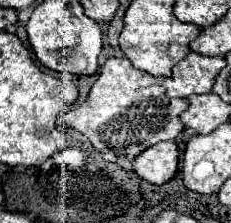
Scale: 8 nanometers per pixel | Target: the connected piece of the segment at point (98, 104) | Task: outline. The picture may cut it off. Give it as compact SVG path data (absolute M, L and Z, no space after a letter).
M108 58L100 66L100 74L80 106L66 112L68 124L82 132L98 152L124 148L126 158L138 156L148 146L162 140L174 140L184 128L180 114L188 108L184 98L168 98L166 86L142 70L136 70L128 58Z

